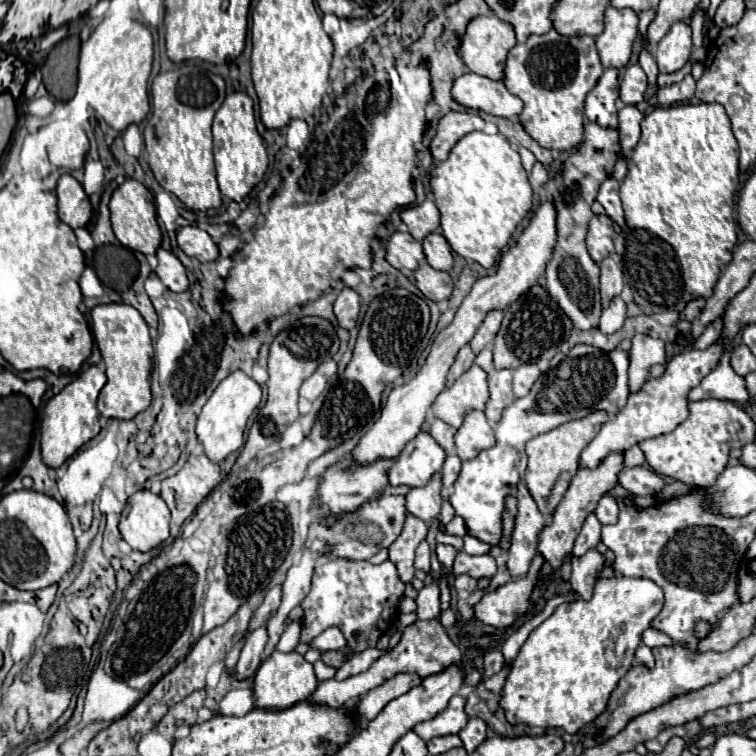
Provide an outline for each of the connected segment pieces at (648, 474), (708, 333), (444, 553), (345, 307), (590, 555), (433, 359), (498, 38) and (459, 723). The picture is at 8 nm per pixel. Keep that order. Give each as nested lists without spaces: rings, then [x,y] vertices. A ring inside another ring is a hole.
[[[636,466],[636,468],[624,468],[618,474],[618,484],[634,496],[658,496],[666,482],[652,468]]]
[[[718,318],[718,320],[716,320],[716,322],[712,322],[712,324],[704,330],[704,334],[696,340],[696,348],[704,350],[704,348],[712,346],[714,342],[718,342],[718,340],[720,340],[722,332],[724,332],[724,320],[722,320],[722,318]]]
[[[438,544],[436,546],[436,554],[438,554],[438,560],[446,566],[446,568],[450,568],[452,566],[452,562],[454,562],[454,558],[456,558],[456,554],[458,554],[460,550],[456,550],[454,546],[448,546],[448,544]]]
[[[344,288],[340,292],[340,296],[336,298],[334,312],[336,312],[340,326],[346,330],[352,330],[356,326],[358,314],[360,314],[360,294],[352,288]]]
[[[596,548],[588,550],[584,556],[580,558],[572,558],[572,590],[584,598],[590,600],[592,592],[594,592],[594,584],[596,578],[612,578],[616,572],[612,568],[612,564],[606,564],[604,554],[600,554]]]
[[[546,200],[538,206],[530,224],[520,234],[518,242],[502,256],[502,260],[498,264],[498,272],[492,274],[492,276],[480,278],[474,284],[472,292],[462,300],[452,324],[446,326],[436,336],[424,368],[410,382],[406,382],[406,384],[402,384],[402,386],[398,386],[390,392],[386,406],[382,408],[380,420],[362,436],[362,440],[358,442],[358,446],[350,454],[356,462],[366,464],[366,462],[374,462],[378,458],[394,458],[402,452],[404,444],[420,432],[424,418],[426,418],[426,412],[434,404],[436,396],[444,390],[446,374],[448,374],[448,368],[452,366],[452,362],[456,358],[456,352],[472,340],[472,336],[476,334],[476,330],[480,328],[480,324],[484,322],[488,312],[506,310],[524,292],[528,292],[528,288],[532,288],[532,284],[540,282],[540,278],[546,270],[546,264],[552,258],[554,246],[556,246],[556,208],[550,200]]]
[[[488,14],[488,16],[478,16],[470,20],[466,34],[462,38],[462,46],[458,48],[458,54],[470,72],[488,76],[492,80],[502,80],[508,52],[514,46],[516,46],[516,34],[512,32],[512,24],[504,24],[504,20],[500,20],[498,16]]]
[[[456,694],[448,708],[444,712],[440,712],[438,716],[434,716],[432,720],[426,720],[426,722],[420,722],[414,732],[424,738],[424,740],[432,740],[436,736],[448,736],[448,734],[458,734],[464,724],[468,722],[468,716],[464,712],[464,704],[466,704],[466,698]]]

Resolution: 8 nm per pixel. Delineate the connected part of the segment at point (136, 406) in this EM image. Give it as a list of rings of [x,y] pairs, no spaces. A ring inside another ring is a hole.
[[[100,304],[92,310],[92,330],[106,364],[108,382],[98,396],[98,410],[104,418],[132,420],[150,406],[150,372],[152,372],[152,338],[140,312],[128,304]]]

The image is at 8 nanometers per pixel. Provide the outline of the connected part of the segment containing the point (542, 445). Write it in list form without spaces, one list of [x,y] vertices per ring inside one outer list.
[[[592,412],[586,418],[580,420],[572,420],[566,422],[546,434],[540,434],[536,438],[532,438],[526,444],[526,454],[528,454],[528,468],[526,468],[526,488],[530,490],[530,496],[534,498],[534,502],[538,504],[540,512],[544,516],[552,516],[556,506],[560,504],[570,478],[574,476],[574,472],[578,470],[578,460],[580,460],[580,452],[586,448],[586,444],[596,436],[596,432],[600,430],[600,426],[608,420],[606,412]]]

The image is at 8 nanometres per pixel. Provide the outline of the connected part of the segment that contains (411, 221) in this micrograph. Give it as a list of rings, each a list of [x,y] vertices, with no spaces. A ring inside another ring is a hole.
[[[424,200],[422,204],[408,206],[400,216],[406,222],[408,232],[416,240],[424,240],[424,236],[428,236],[440,226],[440,212],[432,200]]]

